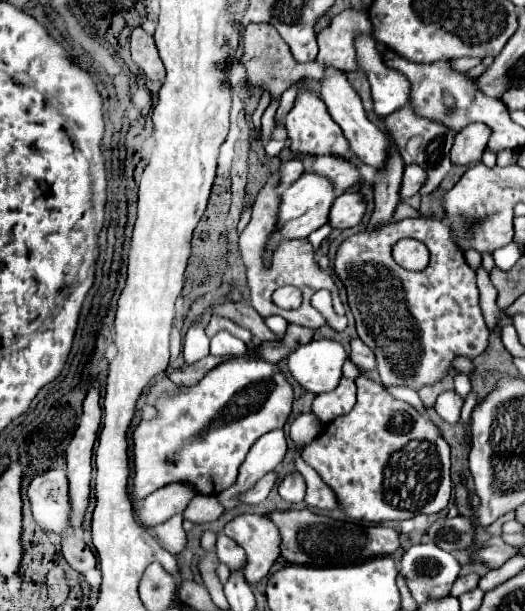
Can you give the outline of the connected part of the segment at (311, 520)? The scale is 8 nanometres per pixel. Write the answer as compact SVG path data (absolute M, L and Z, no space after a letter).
M272 510L266 514L276 528L280 530L282 544L280 556L288 564L306 564L306 566L338 566L338 564L360 564L368 558L392 554L400 542L398 532L384 526L368 526L360 522L344 520L340 524L334 518L320 516L312 510Z

